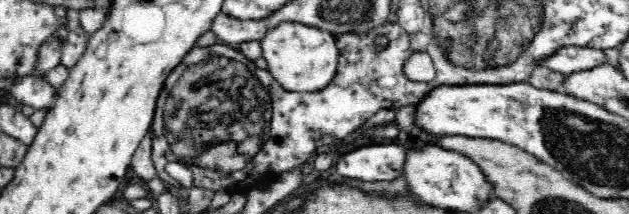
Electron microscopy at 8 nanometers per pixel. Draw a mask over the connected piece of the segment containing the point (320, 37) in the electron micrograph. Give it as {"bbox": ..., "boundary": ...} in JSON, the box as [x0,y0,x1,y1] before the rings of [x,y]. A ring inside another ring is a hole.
{"bbox":[261,22,339,93],"boundary":[[[283,22],[265,34],[267,38],[261,40],[263,58],[269,62],[269,72],[275,80],[289,92],[312,93],[323,90],[337,74],[339,62],[339,49],[335,37],[316,26],[309,26],[300,22]]]}

